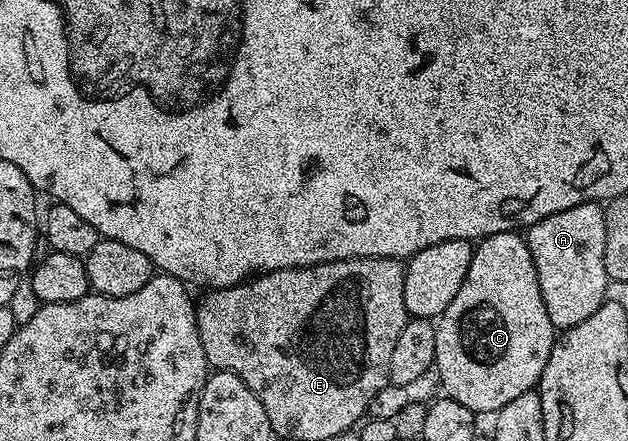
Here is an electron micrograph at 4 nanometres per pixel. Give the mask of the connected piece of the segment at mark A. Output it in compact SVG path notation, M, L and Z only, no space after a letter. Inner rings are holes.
M586 202L577 204L577 208L545 216L545 220L526 227L525 237L537 270L537 284L541 284L549 320L553 320L560 331L581 324L581 320L589 320L608 297L603 212L600 203Z

